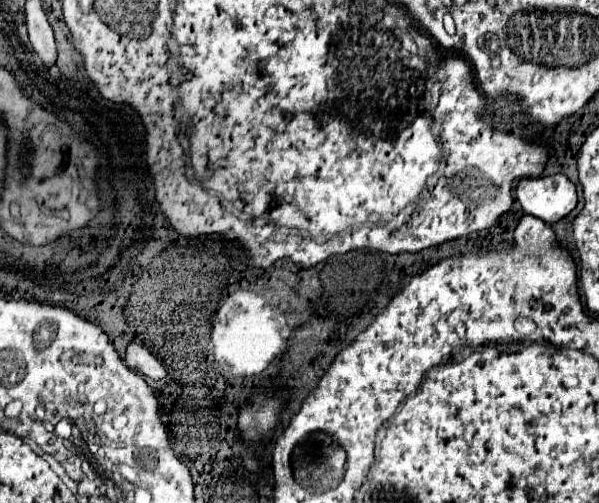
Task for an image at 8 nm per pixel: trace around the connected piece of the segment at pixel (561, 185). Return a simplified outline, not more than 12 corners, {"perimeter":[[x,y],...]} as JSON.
{"perimeter":[[565,174],[523,178],[515,196],[547,224],[577,206]]}

